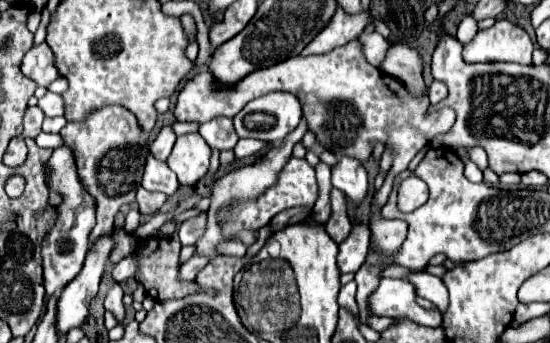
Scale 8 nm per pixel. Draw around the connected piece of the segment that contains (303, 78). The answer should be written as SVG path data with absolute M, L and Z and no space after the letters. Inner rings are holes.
M357 40L345 44L345 48L335 48L325 56L307 56L307 58L295 56L275 66L253 70L233 86L217 84L211 72L201 72L195 78L191 78L179 92L175 118L179 122L197 122L197 124L205 124L217 116L233 118L235 114L241 112L241 108L249 100L269 92L295 94L301 102L309 132L315 134L321 148L333 152L337 158L349 156L365 164L371 158L375 144L383 144L385 148L391 150L393 158L391 176L385 178L381 192L375 194L371 204L377 206L377 210L381 210L383 204L387 202L395 176L407 170L415 154L423 150L437 134L449 132L456 119L456 114L451 108L428 113L429 90L425 88L423 94L419 96L411 94L405 88L405 84L371 66L361 54ZM343 104L345 104L345 122L343 122Z

